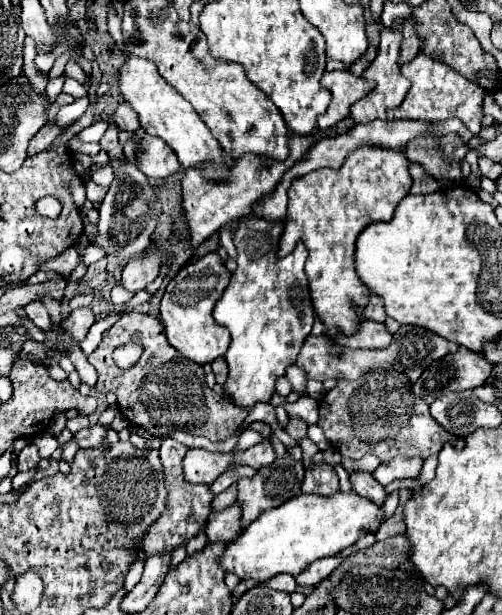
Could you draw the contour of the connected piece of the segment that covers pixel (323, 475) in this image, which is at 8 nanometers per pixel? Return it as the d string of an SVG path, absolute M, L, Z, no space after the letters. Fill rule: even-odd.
M315 464L313 470L305 472L305 482L301 486L303 492L309 494L321 494L321 496L331 496L339 492L339 478L337 472L329 464Z

